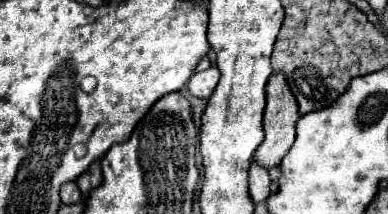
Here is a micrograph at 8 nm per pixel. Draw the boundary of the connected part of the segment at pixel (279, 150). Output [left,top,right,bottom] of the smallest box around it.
[254,75,300,169]

